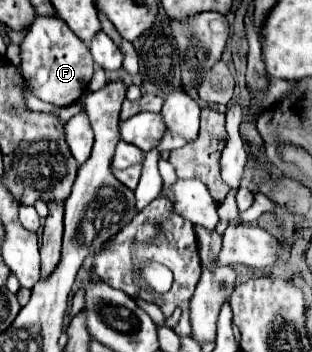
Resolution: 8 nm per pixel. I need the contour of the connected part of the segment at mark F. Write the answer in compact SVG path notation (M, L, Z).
M36 17L30 25L22 45L22 73L26 79L26 87L38 99L52 103L56 107L66 107L76 103L88 85L88 77L94 73L94 61L88 47L72 33L72 29L60 17Z

